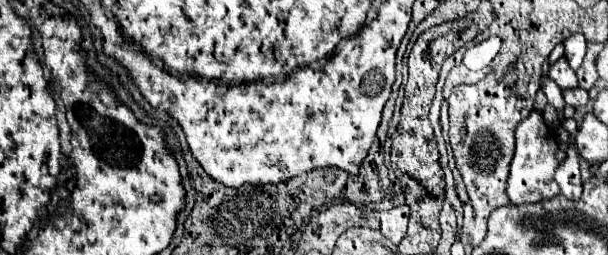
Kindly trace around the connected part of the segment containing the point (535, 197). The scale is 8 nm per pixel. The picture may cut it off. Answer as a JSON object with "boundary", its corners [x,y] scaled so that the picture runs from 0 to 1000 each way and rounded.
{"boundary":[[[875,431],[872,455],[862,463],[849,494],[849,596],[845,596],[845,620],[839,643],[839,690],[836,690],[836,722],[832,722],[832,761],[842,800],[855,808],[855,800],[891,792],[898,776],[911,776],[921,753],[921,737],[911,706],[911,675],[921,643],[914,627],[914,588],[918,588],[914,518],[898,494],[891,439]]]}

